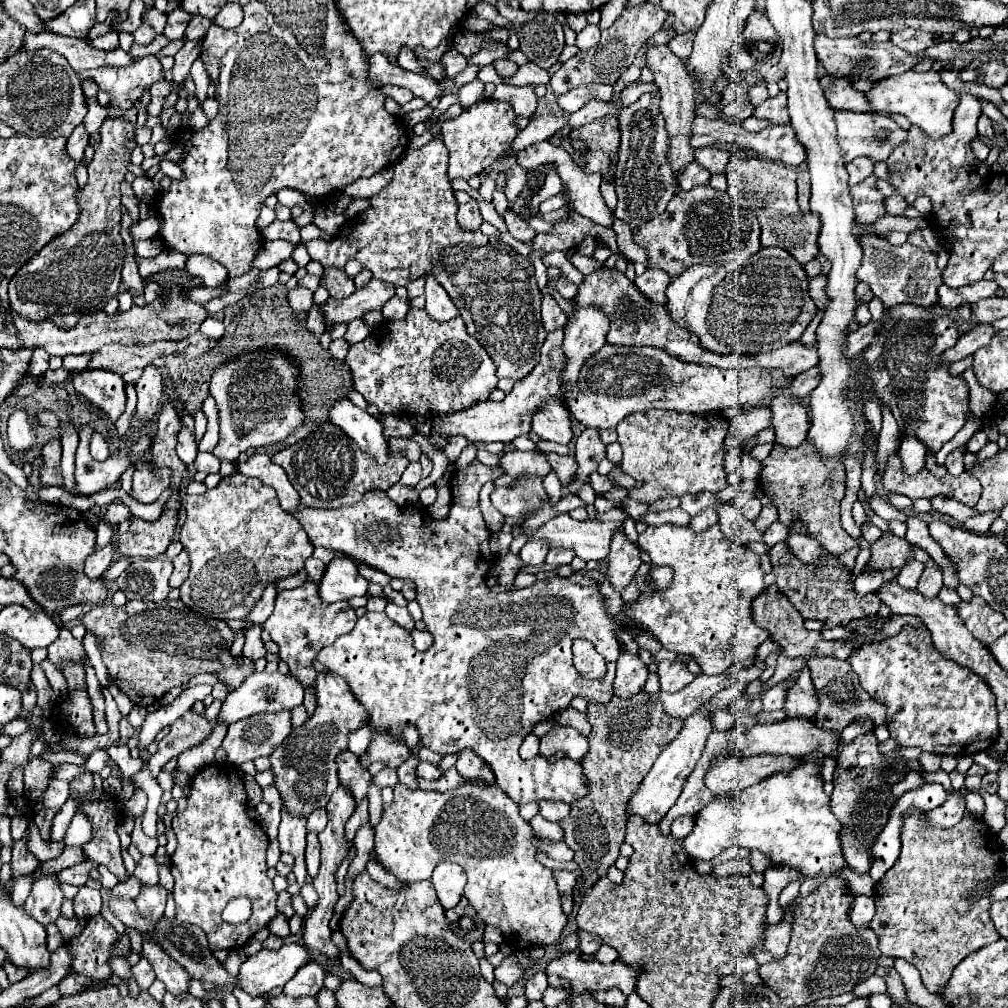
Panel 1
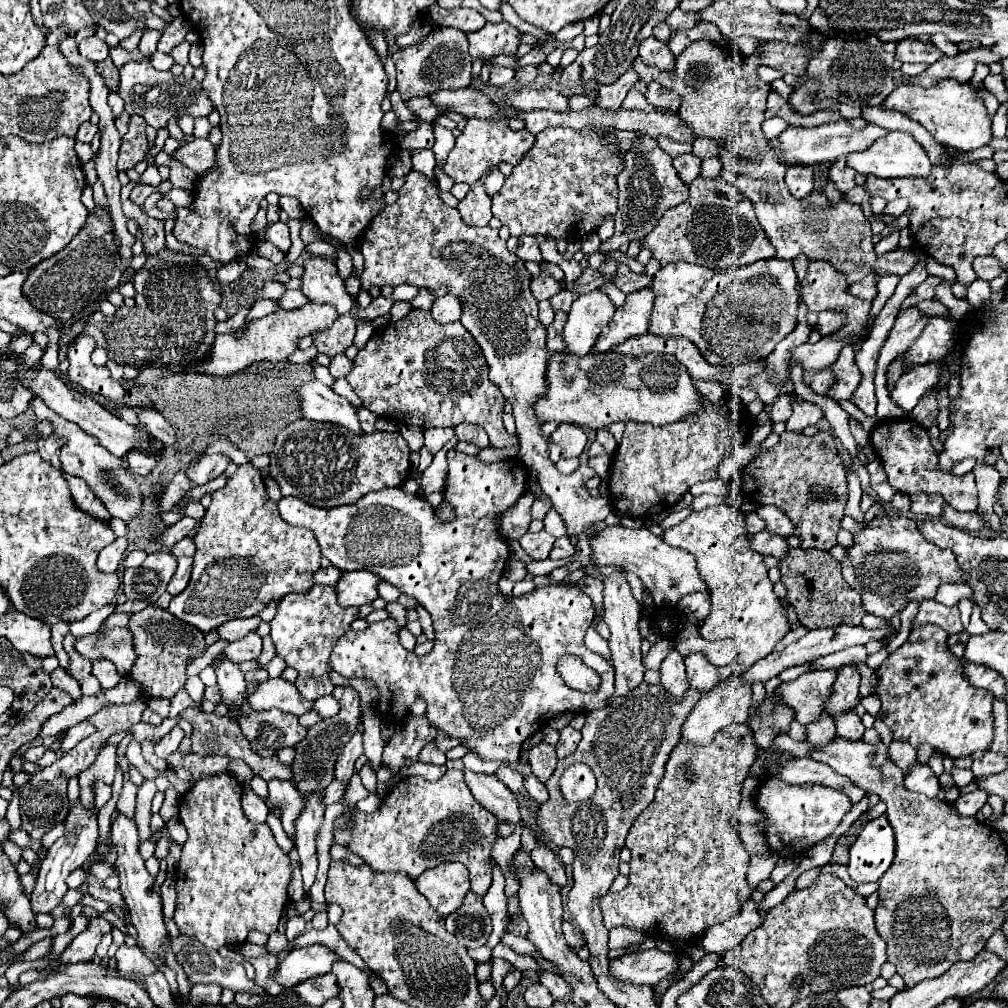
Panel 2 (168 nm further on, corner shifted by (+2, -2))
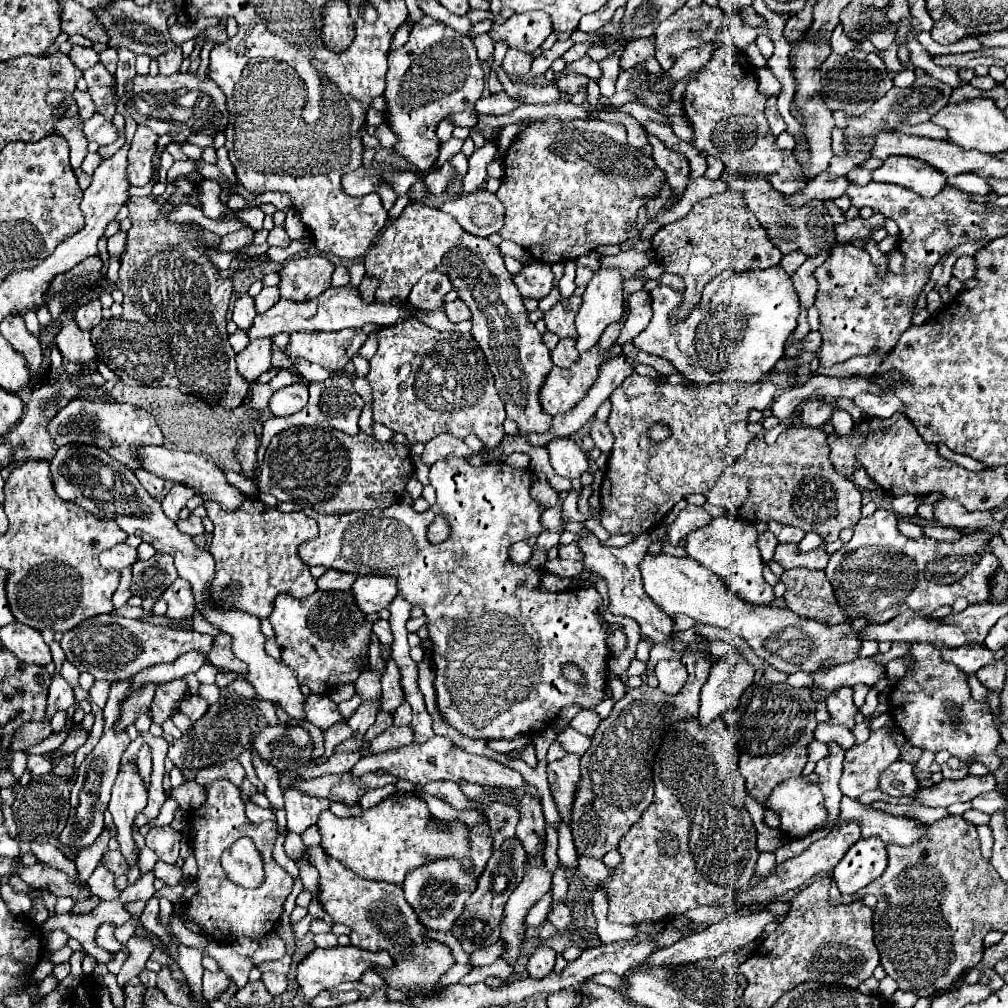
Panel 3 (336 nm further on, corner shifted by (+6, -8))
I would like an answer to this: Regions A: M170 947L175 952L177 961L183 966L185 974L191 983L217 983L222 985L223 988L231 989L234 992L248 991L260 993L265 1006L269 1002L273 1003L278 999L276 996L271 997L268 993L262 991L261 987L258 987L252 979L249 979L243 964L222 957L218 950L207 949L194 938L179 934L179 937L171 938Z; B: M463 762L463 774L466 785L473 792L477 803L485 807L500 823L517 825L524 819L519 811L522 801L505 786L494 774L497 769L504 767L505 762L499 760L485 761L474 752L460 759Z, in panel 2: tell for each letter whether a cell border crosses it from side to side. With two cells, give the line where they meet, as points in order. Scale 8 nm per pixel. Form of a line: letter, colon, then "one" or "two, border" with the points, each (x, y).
A: one
B: two, border (464, 769), (466, 767), (474, 772), (494, 774)

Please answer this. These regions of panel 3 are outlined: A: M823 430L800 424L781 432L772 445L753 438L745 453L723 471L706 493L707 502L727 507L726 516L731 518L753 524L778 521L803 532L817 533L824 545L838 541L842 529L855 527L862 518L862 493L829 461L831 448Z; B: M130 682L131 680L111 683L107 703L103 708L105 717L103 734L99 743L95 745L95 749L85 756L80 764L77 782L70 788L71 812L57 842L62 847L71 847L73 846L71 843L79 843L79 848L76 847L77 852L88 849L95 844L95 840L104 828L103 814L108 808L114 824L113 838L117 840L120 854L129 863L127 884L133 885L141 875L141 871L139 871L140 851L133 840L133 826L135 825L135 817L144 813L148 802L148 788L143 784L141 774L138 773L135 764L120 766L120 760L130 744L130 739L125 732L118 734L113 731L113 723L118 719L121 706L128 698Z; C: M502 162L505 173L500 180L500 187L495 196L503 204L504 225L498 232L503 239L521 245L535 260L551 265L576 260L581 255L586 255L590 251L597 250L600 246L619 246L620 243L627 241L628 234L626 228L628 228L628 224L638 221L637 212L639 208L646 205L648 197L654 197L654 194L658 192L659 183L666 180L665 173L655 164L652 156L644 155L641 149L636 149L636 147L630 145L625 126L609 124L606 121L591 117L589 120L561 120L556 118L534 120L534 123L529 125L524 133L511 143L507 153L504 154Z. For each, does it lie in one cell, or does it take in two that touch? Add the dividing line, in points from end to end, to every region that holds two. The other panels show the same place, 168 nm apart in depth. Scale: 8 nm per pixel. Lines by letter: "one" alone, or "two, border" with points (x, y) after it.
A: one
B: two, border (120, 766), (112, 784), (108, 807)
C: one

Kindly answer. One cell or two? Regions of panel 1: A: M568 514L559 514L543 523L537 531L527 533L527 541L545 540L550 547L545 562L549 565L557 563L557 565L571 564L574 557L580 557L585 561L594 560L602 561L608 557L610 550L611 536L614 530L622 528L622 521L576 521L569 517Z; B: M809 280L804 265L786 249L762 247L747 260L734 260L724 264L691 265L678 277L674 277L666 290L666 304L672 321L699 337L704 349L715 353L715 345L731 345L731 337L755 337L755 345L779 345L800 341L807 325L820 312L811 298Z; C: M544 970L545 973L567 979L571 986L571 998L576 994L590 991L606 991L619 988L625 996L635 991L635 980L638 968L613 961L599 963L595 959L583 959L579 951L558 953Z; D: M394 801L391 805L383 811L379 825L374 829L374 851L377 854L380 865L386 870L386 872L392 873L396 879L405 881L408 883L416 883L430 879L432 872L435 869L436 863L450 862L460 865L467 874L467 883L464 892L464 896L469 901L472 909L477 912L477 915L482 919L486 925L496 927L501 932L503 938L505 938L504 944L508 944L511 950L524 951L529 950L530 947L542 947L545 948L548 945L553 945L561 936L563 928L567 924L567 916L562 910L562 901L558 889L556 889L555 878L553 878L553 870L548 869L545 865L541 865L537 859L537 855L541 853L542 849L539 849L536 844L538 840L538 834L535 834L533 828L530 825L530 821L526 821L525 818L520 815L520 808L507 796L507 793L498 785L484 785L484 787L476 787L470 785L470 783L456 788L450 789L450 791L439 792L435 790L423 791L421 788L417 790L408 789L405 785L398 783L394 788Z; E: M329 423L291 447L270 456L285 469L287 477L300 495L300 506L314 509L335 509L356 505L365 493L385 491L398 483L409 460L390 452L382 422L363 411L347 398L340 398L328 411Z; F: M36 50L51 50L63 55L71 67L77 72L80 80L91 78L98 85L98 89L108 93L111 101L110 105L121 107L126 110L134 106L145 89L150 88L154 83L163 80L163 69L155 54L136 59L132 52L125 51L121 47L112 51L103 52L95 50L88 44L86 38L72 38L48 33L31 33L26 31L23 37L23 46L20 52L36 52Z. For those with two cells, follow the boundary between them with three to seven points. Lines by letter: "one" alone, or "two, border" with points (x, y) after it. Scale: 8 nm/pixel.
A: two, border (550, 548), (569, 548), (576, 555)
B: one
C: one
D: one
E: two, border (330, 422), (336, 424), (377, 464), (384, 464), (390, 452)
F: two, border (136, 59), (126, 65), (102, 65), (93, 68), (82, 68), (77, 72)

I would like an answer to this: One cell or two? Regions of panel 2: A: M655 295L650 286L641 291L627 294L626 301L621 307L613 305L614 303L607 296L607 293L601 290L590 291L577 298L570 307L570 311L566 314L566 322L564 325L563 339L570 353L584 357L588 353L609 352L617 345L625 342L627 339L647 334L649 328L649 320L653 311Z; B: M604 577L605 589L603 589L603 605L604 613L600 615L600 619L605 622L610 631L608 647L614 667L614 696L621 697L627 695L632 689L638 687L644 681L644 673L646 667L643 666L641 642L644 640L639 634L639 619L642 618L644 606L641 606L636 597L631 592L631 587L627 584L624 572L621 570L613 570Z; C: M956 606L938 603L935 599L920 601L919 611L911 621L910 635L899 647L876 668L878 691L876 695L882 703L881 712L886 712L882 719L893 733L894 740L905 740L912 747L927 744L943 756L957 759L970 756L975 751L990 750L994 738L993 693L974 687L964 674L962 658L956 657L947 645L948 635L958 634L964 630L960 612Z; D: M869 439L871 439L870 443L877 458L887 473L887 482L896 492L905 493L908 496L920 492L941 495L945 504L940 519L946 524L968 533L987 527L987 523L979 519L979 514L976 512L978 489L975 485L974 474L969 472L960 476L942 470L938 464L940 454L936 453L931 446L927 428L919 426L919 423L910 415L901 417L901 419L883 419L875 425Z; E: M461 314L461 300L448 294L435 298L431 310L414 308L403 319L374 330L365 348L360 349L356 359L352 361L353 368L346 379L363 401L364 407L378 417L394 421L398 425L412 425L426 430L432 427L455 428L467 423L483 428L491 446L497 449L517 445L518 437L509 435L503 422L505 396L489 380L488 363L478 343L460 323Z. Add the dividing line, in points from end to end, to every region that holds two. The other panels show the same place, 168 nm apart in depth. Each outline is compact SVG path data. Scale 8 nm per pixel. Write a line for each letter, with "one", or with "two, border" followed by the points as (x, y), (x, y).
A: two, border (616, 308), (612, 317), (596, 338), (590, 352)
B: one
C: two, border (912, 626), (931, 623), (939, 626), (948, 634)
D: two, border (945, 503), (959, 511), (975, 512)
E: two, border (430, 310), (430, 314), (438, 322), (459, 321)

